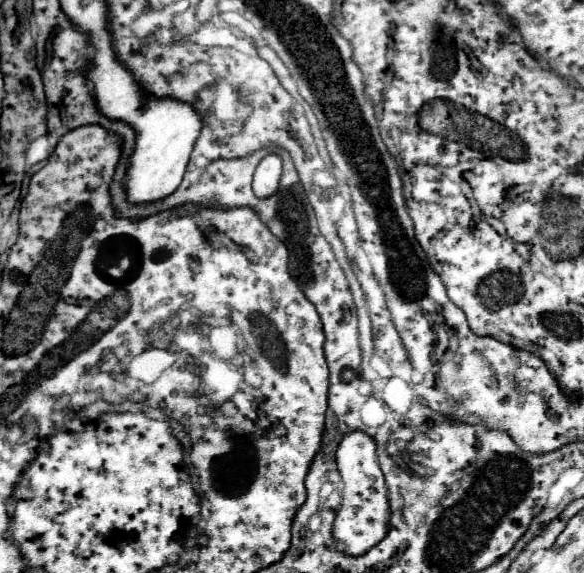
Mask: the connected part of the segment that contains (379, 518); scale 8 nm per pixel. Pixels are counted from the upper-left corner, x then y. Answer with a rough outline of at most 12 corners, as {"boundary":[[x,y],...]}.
{"boundary":[[375,439],[337,447],[343,505],[333,537],[363,555],[387,533],[389,503]]}

